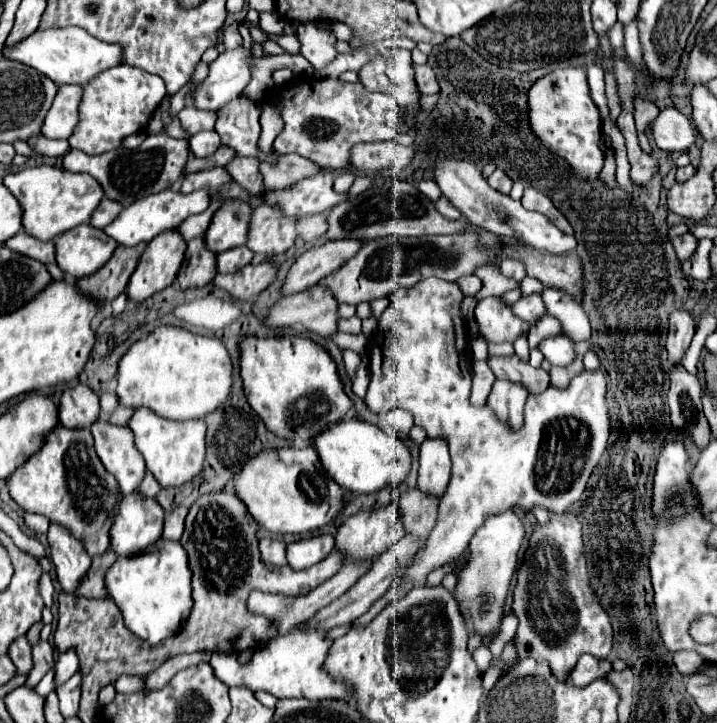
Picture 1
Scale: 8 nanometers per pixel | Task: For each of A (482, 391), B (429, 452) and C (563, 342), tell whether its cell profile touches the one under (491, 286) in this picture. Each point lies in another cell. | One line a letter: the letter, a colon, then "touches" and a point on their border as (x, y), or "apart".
A: apart
B: apart
C: apart

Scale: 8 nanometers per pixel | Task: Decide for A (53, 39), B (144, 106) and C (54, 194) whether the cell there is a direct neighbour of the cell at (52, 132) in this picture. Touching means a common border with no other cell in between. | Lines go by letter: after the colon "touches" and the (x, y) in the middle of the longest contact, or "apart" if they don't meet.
A: touches (71, 83)
B: touches (77, 113)
C: apart

